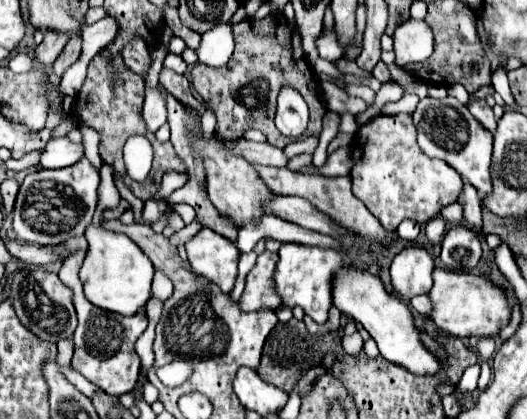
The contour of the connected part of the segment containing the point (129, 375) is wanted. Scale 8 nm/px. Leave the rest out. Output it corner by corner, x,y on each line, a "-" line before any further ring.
76,250
62,262
62,268
60,268
60,280
74,290
74,308
78,312
78,328
72,336
76,344
72,368
76,368
84,378
88,378
92,384
96,384
104,392
120,396
120,394
132,392
140,376
140,358
134,352
134,342
148,326
146,312
140,310
134,316
120,316
90,304
84,298
82,284
78,280
78,270
84,256
86,256
86,250

